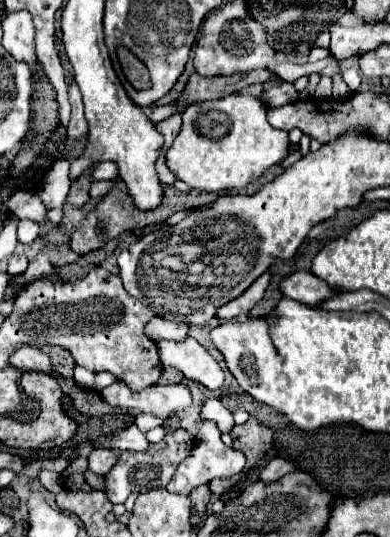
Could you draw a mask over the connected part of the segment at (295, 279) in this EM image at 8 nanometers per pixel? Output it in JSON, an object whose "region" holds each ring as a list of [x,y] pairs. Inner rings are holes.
{"region":[[[305,270],[293,272],[287,278],[283,278],[279,282],[279,292],[283,296],[297,300],[297,302],[303,302],[307,306],[319,304],[321,300],[327,300],[333,294],[337,294],[323,280],[319,280],[317,276],[313,276],[311,272],[305,272]]]}

